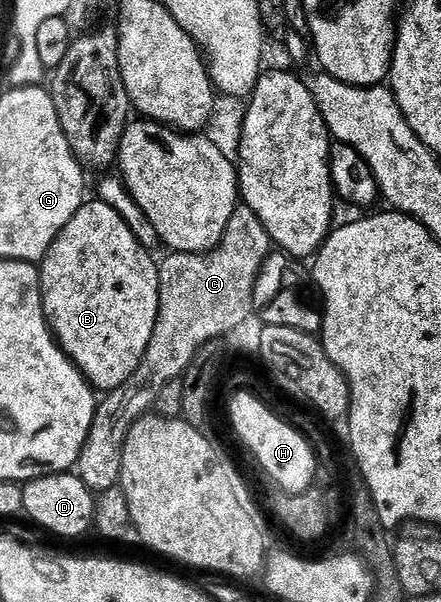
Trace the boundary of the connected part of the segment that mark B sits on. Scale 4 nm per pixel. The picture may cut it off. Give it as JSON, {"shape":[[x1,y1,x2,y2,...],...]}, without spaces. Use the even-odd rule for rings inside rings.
{"shape":[[98,199,88,200,73,215,73,219,69,219,69,223,59,234,55,236,55,241,49,247,49,251,43,256,41,264,38,266,39,284,43,291,43,311,47,315,47,320,53,330,54,336,57,338,68,357,75,362,75,366,86,375,88,381,96,390,108,389,114,391,134,375,139,364,141,364,146,348,153,336,154,325,158,319,158,275,159,267,154,257,148,250,143,249,141,243,133,235,133,231,125,223,125,219,121,217,109,204]]}

